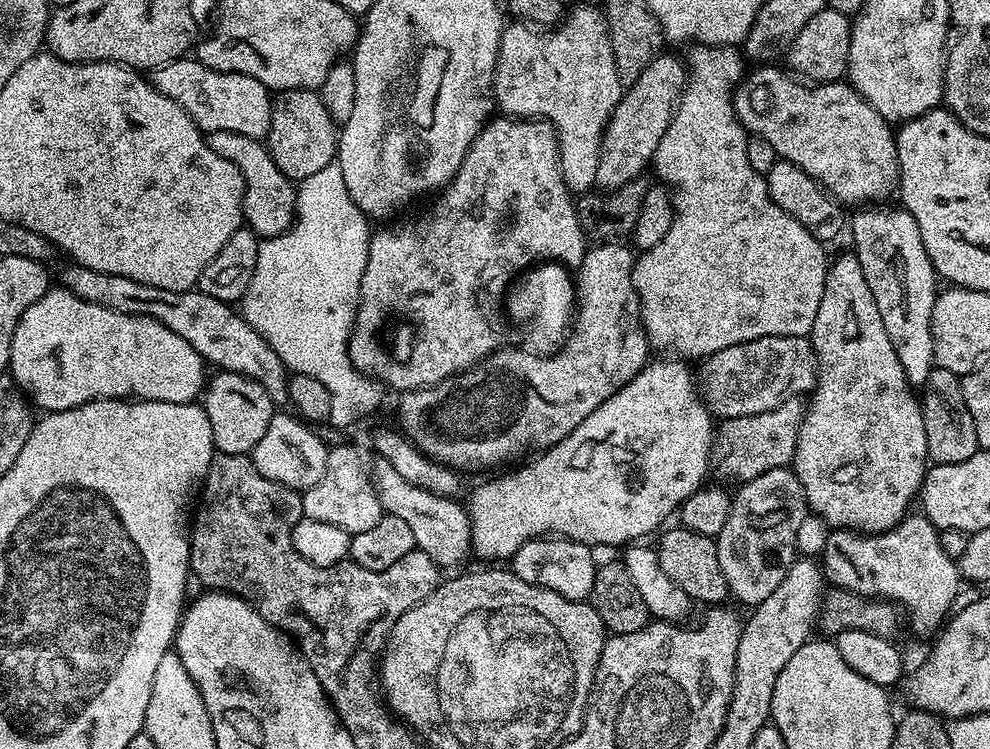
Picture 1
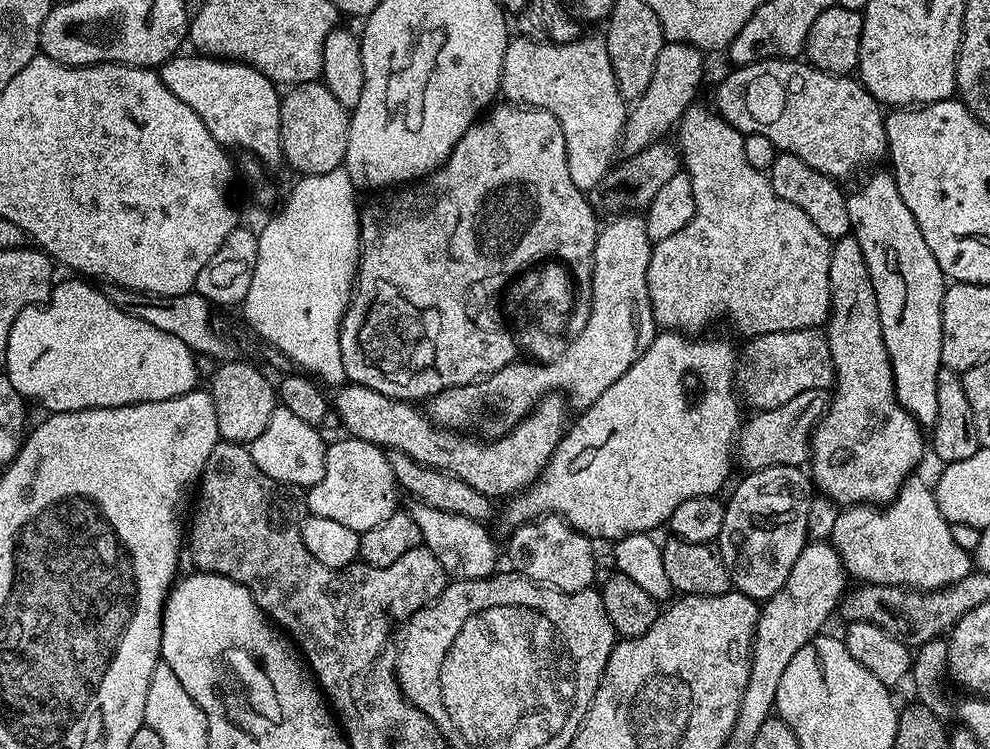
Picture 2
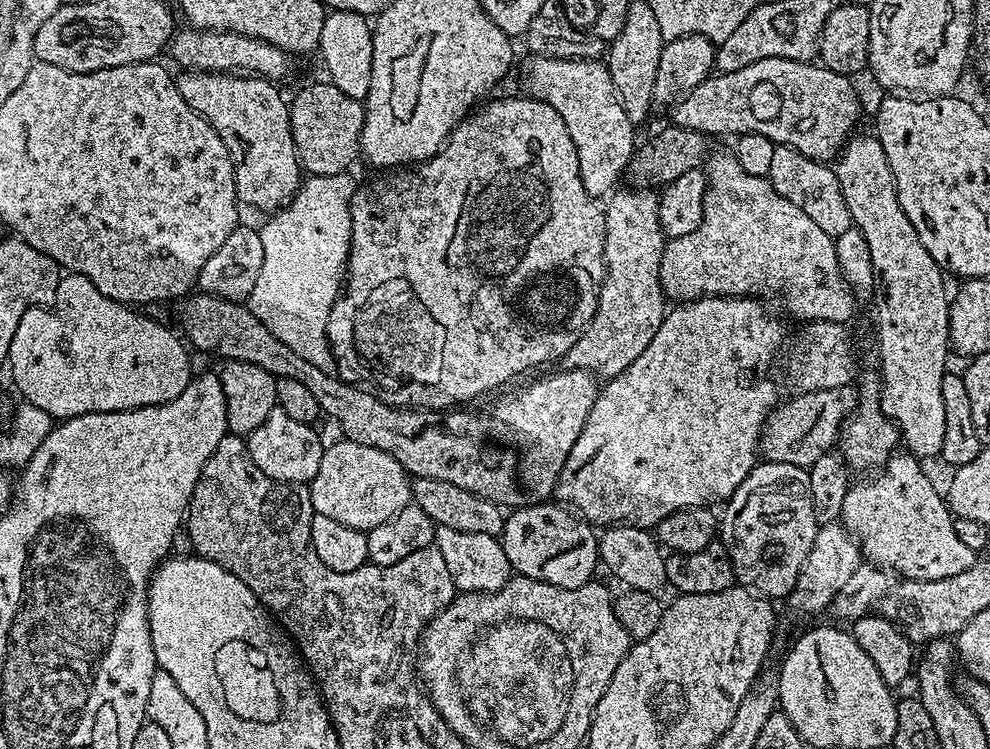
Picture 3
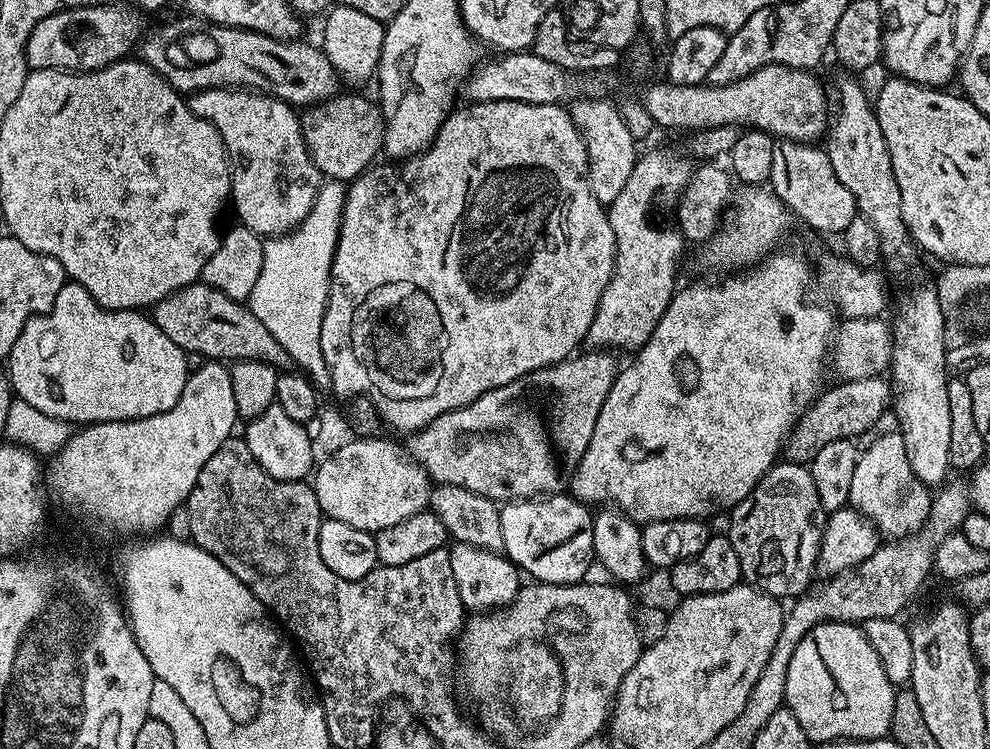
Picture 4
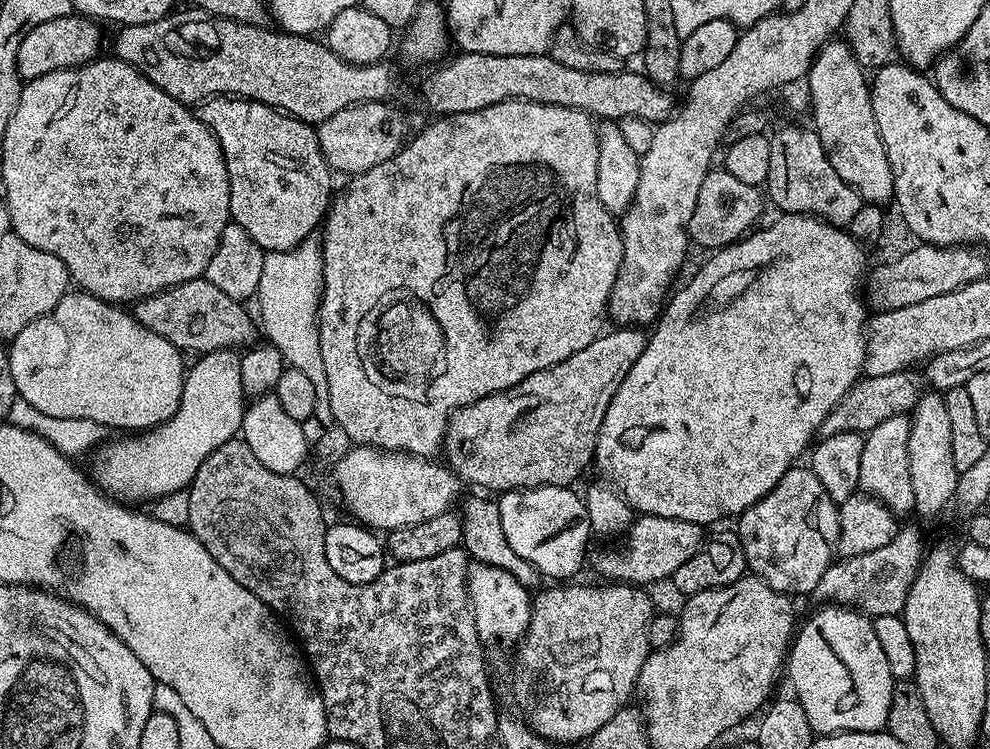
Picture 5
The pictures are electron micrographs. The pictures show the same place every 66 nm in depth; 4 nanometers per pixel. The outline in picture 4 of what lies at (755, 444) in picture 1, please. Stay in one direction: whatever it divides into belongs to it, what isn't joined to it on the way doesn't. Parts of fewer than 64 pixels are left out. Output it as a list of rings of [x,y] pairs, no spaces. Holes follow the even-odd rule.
[[[883,375],[836,383],[840,384],[821,391],[812,407],[802,413],[796,427],[789,432],[782,452],[791,463],[807,465],[828,443],[852,440],[870,431],[883,418],[884,411],[887,408],[889,411],[894,400],[893,385]]]

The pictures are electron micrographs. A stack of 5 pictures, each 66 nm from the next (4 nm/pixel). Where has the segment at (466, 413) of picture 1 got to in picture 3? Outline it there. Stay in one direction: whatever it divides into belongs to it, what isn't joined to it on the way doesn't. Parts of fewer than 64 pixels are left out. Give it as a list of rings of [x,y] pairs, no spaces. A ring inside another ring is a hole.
[[[652,190],[627,191],[617,191],[607,201],[604,280],[598,285],[596,313],[566,354],[571,367],[582,368],[600,378],[622,374],[650,346],[650,338],[658,334],[658,326],[662,326],[666,315],[666,297],[660,285],[660,263],[666,243],[658,222],[660,198]]]

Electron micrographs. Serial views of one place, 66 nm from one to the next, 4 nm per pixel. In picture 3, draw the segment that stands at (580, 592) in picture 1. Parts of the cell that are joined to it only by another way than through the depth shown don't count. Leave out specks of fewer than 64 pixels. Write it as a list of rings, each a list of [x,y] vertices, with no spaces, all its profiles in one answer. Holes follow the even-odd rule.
[[[552,503],[529,504],[527,508],[515,509],[505,519],[502,543],[506,550],[506,558],[510,562],[513,573],[538,582],[546,582],[550,586],[577,588],[589,583],[593,579],[592,571],[598,568],[598,536],[593,525],[589,524],[583,516],[569,510],[563,503]]]

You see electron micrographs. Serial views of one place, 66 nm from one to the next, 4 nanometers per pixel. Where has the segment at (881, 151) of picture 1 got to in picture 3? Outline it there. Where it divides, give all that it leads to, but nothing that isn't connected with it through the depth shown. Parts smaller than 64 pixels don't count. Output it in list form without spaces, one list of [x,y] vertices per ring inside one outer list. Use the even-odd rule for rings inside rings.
[[[762,58],[762,62],[754,62],[750,66],[742,66],[742,70],[722,72],[706,77],[701,84],[685,92],[675,104],[671,105],[671,123],[677,128],[689,128],[695,132],[702,132],[709,138],[715,138],[715,136],[729,136],[729,138],[732,138],[737,134],[746,132],[766,134],[766,138],[773,140],[777,146],[798,150],[802,154],[806,154],[806,158],[814,158],[821,162],[832,162],[840,155],[848,137],[857,131],[856,123],[860,120],[860,96],[856,93],[856,88],[852,84],[855,83],[853,83],[849,77],[838,74],[834,70],[824,67],[824,65],[819,62],[791,60],[790,58]]]

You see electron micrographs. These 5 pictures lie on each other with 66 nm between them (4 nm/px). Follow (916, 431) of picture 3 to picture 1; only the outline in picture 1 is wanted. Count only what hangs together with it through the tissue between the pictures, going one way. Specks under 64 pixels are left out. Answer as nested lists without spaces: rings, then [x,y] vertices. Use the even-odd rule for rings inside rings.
[[[864,206],[853,211],[850,216],[850,232],[852,228],[852,244],[858,262],[862,262],[862,274],[866,274],[866,286],[870,286],[870,294],[874,294],[874,302],[878,302],[878,314],[882,314],[882,326],[886,326],[886,334],[890,334],[890,342],[894,342],[894,350],[898,354],[898,362],[902,364],[904,376],[913,386],[923,386],[930,370],[934,367],[933,338],[930,334],[930,318],[934,314],[934,302],[938,295],[938,277],[936,268],[926,254],[926,246],[922,246],[922,234],[918,234],[918,222],[903,206]]]

